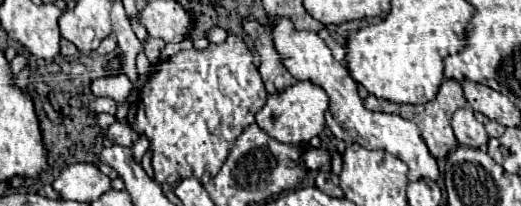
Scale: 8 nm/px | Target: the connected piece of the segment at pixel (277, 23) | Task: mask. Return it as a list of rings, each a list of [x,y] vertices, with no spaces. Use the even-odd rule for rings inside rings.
[[[268,17],[268,23],[272,27],[274,47],[280,53],[282,63],[288,69],[288,73],[296,81],[310,81],[328,93],[330,109],[326,113],[326,125],[330,127],[334,137],[338,137],[346,143],[358,143],[366,149],[384,149],[392,155],[400,157],[410,169],[410,173],[408,173],[410,181],[424,179],[424,177],[434,179],[434,181],[438,179],[438,175],[440,175],[438,163],[430,155],[430,151],[418,131],[418,125],[414,125],[408,119],[402,119],[400,115],[368,111],[356,91],[356,83],[350,79],[346,67],[332,57],[328,45],[318,37],[318,33],[294,29],[294,23],[288,17]]]

